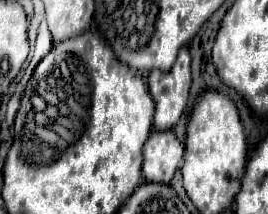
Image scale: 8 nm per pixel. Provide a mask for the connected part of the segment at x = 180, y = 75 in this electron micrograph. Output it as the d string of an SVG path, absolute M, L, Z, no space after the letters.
M183 47L171 71L151 71L149 75L149 93L155 99L155 131L169 131L179 123L189 101L189 89L191 55L189 49Z

